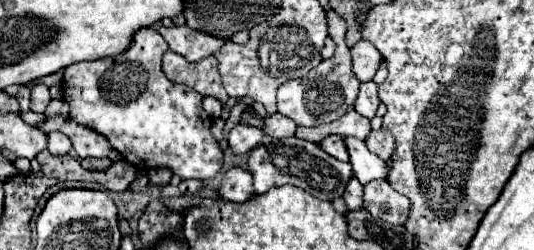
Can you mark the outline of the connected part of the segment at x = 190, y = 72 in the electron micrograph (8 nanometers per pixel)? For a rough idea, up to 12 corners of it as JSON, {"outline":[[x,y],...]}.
{"outline":[[167,50],[163,72],[169,80],[213,96],[229,98],[213,56],[187,62]]}

